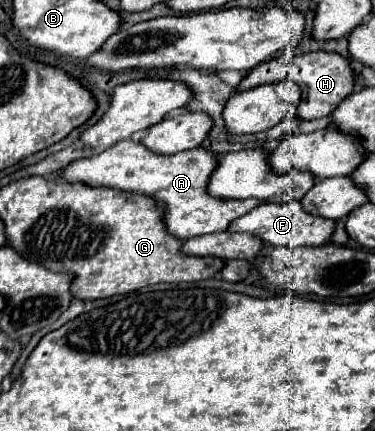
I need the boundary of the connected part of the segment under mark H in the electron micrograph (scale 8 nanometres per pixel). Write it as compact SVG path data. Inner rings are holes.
M309 52L309 54L299 54L299 56L283 54L281 58L259 64L257 68L253 68L245 74L241 84L237 86L237 92L245 92L249 88L287 80L287 78L291 78L295 84L299 84L299 88L303 92L303 98L299 104L299 118L303 118L303 120L329 116L333 112L333 108L345 96L349 96L353 92L353 86L355 86L355 74L353 74L347 58L343 58L335 52L331 52L331 54L329 52Z

